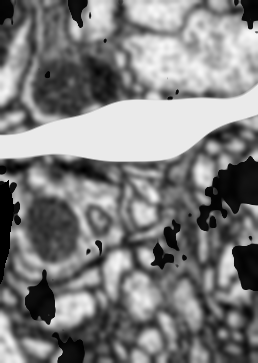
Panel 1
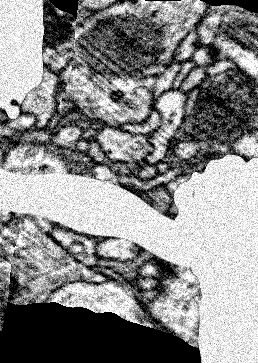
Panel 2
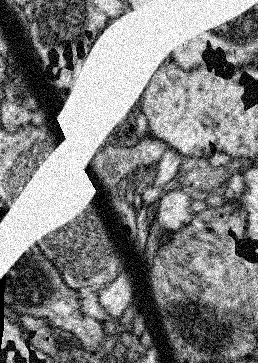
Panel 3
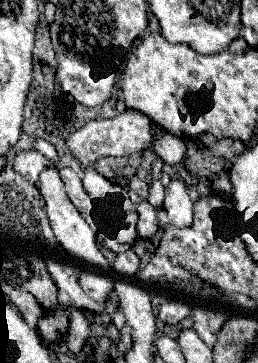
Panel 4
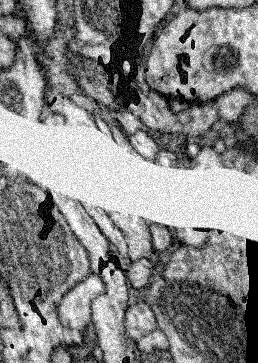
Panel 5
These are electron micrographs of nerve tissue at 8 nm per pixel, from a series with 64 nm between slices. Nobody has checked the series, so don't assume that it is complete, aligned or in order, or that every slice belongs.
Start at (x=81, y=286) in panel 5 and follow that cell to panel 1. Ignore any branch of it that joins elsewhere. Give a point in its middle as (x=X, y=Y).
(x=66, y=313)

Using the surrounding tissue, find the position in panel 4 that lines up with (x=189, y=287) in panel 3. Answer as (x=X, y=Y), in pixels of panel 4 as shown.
(x=181, y=278)

